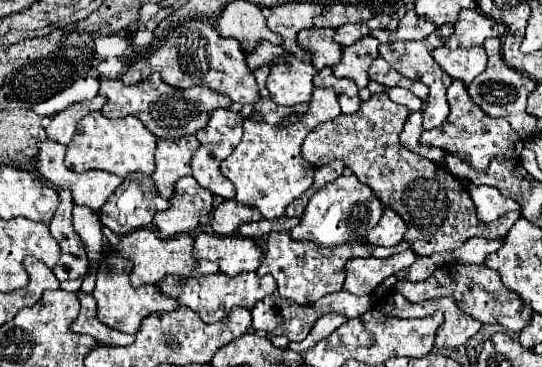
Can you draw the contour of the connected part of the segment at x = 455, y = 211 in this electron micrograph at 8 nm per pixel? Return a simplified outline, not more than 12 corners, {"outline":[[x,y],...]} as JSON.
{"outline":[[386,92],[318,124],[302,156],[312,194],[346,164],[408,226],[418,256],[504,238],[446,168],[402,148],[410,110]]}

